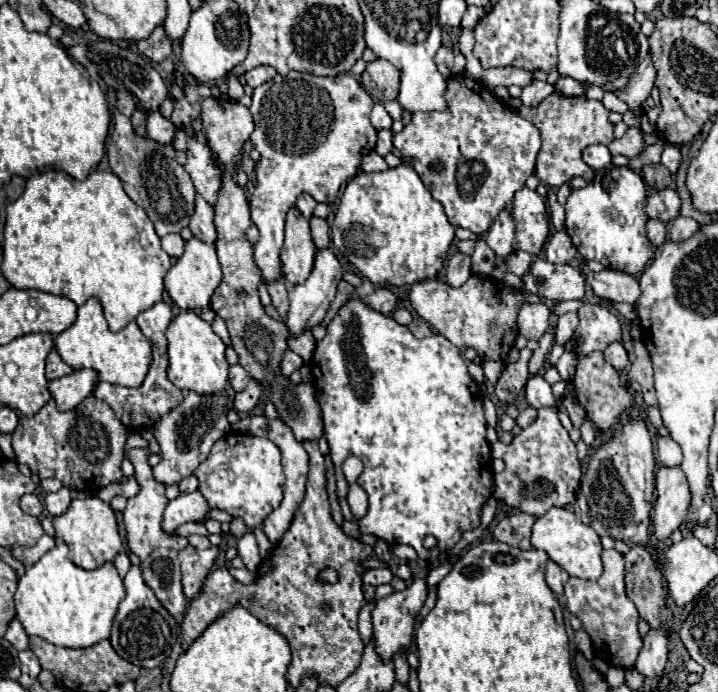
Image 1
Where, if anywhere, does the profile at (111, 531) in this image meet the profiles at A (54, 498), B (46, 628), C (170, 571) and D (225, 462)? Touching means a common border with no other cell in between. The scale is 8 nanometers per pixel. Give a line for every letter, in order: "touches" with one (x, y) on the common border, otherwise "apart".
A: touches (65, 510)
B: touches (73, 561)
C: touches (124, 541)
D: apart

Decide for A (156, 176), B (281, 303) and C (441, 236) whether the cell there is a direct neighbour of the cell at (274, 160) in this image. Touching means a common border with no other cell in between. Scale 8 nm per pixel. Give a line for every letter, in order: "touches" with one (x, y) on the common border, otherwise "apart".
A: apart
B: touches (274, 281)
C: touches (344, 186)

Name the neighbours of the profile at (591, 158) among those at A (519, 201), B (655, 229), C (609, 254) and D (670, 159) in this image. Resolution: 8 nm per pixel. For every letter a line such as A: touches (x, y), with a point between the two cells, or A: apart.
A: apart
B: apart
C: touches (604, 170)
D: apart

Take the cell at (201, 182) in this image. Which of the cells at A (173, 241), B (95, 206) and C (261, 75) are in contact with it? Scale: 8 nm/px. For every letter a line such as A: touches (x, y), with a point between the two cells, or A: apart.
A: apart
B: apart
C: apart

